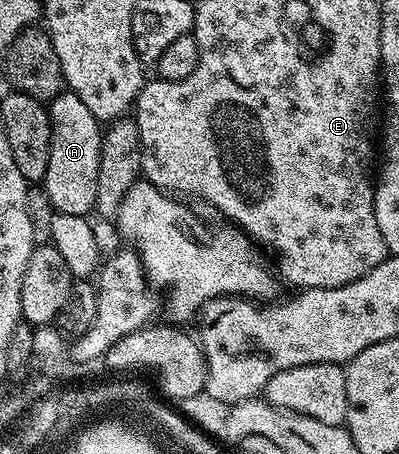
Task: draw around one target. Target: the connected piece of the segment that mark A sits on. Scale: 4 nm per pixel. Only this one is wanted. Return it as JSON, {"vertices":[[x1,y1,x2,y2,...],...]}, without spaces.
{"vertices":[[63,92,48,104,52,148,48,156,48,172,44,189,54,211,60,214,89,215,96,204,96,188,100,172,103,127,98,118,88,112,80,96]]}

